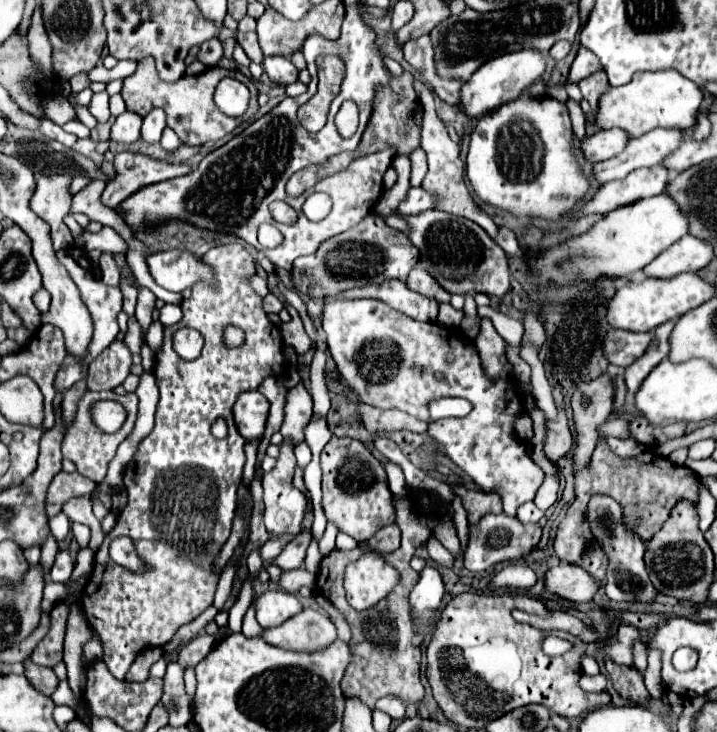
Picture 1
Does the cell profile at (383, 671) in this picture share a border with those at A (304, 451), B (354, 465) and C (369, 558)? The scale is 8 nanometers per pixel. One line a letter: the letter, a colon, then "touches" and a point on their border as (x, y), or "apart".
A: apart
B: touches (394, 509)
C: touches (384, 596)

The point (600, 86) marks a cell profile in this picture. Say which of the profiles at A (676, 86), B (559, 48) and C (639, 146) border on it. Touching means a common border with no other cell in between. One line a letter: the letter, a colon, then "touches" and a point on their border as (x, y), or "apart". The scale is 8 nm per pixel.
A: touches (599, 100)
B: apart
C: apart

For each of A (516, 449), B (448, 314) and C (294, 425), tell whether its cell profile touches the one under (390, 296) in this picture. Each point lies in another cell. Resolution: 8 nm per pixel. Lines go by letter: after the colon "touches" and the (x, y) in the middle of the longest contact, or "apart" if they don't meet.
A: touches (387, 304)
B: touches (438, 312)
C: apart

